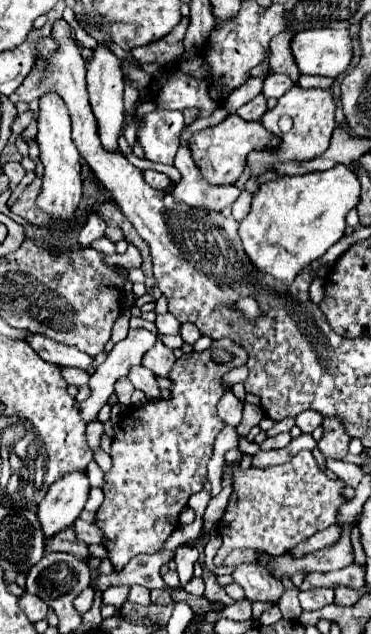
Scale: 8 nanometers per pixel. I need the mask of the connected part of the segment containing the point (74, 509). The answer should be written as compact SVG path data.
M73 472L49 486L45 498L37 506L37 518L45 538L59 534L79 518L89 496L89 488L85 472Z

